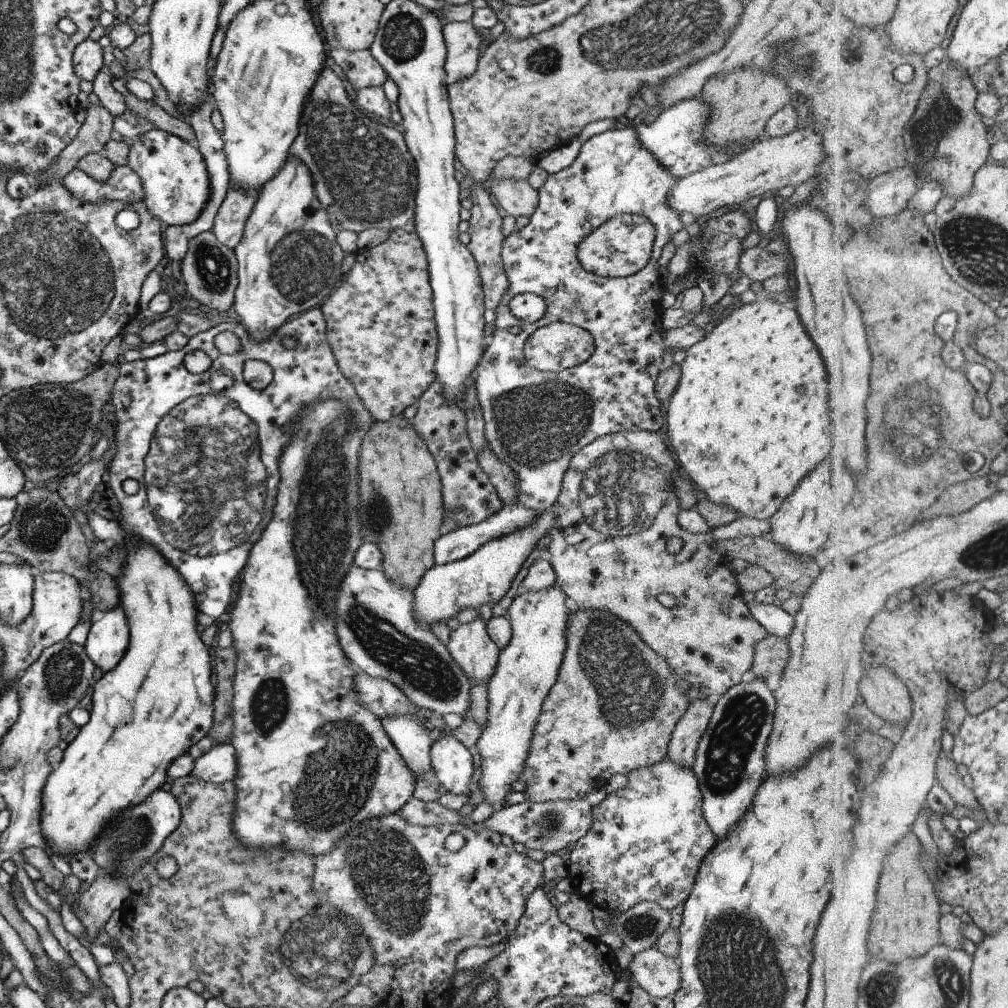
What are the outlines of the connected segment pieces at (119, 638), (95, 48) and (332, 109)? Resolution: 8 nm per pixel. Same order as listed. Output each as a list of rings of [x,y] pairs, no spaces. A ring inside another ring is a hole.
[[[120,606],[97,615],[90,624],[85,643],[85,654],[103,673],[115,668],[127,648],[128,624]]]
[[[87,37],[73,49],[72,69],[80,80],[91,82],[97,76],[102,67],[101,47],[102,44],[99,41],[93,41]]]
[[[324,67],[318,73],[309,96],[306,96],[298,122],[297,136],[290,144],[288,154],[297,157],[309,170],[315,196],[327,211],[330,225],[336,233],[341,230],[358,233],[370,228],[388,232],[395,229],[403,229],[407,233],[415,232],[415,167],[401,133],[396,127],[389,128],[371,121],[370,116],[353,106],[347,98],[341,80],[329,67]]]

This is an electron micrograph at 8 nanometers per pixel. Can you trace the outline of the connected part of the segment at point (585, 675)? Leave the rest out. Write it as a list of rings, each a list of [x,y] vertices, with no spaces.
[[[572,607],[568,614],[565,638],[566,647],[558,668],[557,678],[542,702],[541,712],[538,714],[536,723],[533,725],[527,756],[524,760],[524,769],[518,776],[518,780],[525,784],[523,792],[526,800],[532,803],[583,799],[588,792],[591,792],[593,788],[601,787],[607,778],[614,774],[626,775],[636,768],[649,767],[659,762],[666,756],[666,746],[675,723],[690,703],[689,698],[687,698],[684,692],[675,686],[677,678],[669,666],[667,666],[665,660],[657,656],[656,652],[653,652],[651,648],[641,641],[639,635],[627,623],[624,623],[612,614],[591,609],[579,611]]]

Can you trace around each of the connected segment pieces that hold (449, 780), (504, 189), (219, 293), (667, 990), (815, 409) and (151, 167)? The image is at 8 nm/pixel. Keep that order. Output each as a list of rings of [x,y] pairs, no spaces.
[[[452,734],[437,737],[429,749],[430,765],[435,782],[447,793],[469,794],[474,769],[472,753]]]
[[[487,178],[485,184],[491,199],[496,199],[497,204],[505,210],[507,215],[517,218],[517,216],[527,216],[535,210],[537,195],[529,183],[525,181],[512,181],[505,179],[502,181],[491,181]]]
[[[211,230],[200,232],[187,241],[186,253],[180,260],[180,272],[187,294],[190,294],[202,309],[225,312],[232,305],[238,283],[236,258],[234,251],[221,244]]]
[[[654,945],[628,957],[627,969],[632,984],[658,999],[672,997],[677,992],[680,968],[674,957],[661,954]]]
[[[764,294],[753,303],[742,304],[734,308],[732,312],[719,322],[711,332],[694,345],[686,346],[685,357],[680,362],[680,377],[671,398],[665,405],[665,434],[669,448],[675,449],[678,466],[682,468],[694,484],[699,496],[711,502],[725,505],[734,510],[737,516],[754,518],[767,521],[768,518],[781,506],[783,499],[793,492],[797,483],[819,464],[829,457],[828,452],[833,448],[835,441],[832,437],[833,429],[830,426],[830,418],[827,416],[828,406],[828,380],[823,361],[819,351],[804,331],[803,325],[798,319],[798,314],[790,304],[781,304],[771,300]]]
[[[151,129],[143,133],[141,138],[128,147],[126,165],[139,177],[143,191],[142,200],[148,212],[162,224],[186,225],[192,223],[205,208],[210,197],[209,175],[201,153],[178,136],[159,129]]]

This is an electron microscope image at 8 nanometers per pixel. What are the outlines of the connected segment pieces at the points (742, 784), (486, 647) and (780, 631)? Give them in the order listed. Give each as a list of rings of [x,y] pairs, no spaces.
[[[754,677],[750,682],[730,686],[718,698],[714,698],[712,713],[707,728],[699,737],[695,758],[690,768],[696,776],[698,790],[702,794],[703,818],[717,840],[722,839],[728,828],[749,808],[754,792],[765,778],[764,750],[772,729],[772,718],[776,702],[767,689],[765,680]]]
[[[480,618],[461,624],[450,632],[446,649],[468,676],[471,687],[479,682],[488,682],[500,651],[487,636],[485,621]]]
[[[753,599],[746,603],[746,607],[751,616],[765,628],[767,634],[787,638],[794,620],[780,606],[759,603]]]

